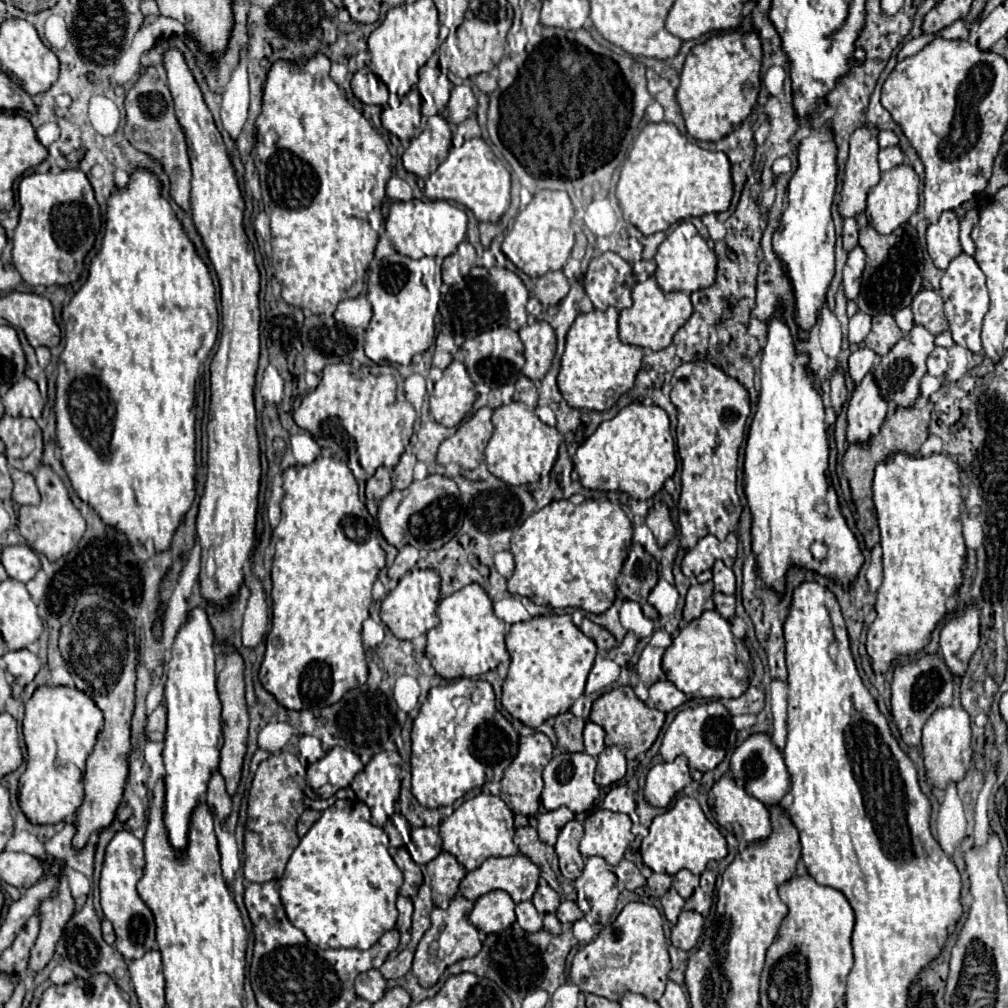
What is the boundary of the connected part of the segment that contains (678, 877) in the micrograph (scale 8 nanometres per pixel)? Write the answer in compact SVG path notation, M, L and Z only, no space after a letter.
M680 870L678 874L674 874L674 888L686 900L698 888L698 878L692 872L688 872L688 870Z

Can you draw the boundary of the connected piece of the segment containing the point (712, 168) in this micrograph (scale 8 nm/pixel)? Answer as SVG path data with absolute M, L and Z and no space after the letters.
M658 122L658 124L646 124L644 130L638 134L638 138L634 140L634 146L628 154L628 160L624 162L622 166L622 172L620 172L620 180L618 180L618 186L616 186L616 196L618 196L618 202L620 202L620 208L622 208L622 214L624 214L624 220L634 224L642 234L654 234L654 232L662 232L662 230L668 230L672 224L680 222L680 220L690 220L694 216L704 216L704 214L718 214L718 212L726 212L728 206L730 206L730 200L732 200L732 176L730 176L730 160L724 152L710 152L710 150L704 150L700 146L696 146L694 142L690 142L684 134L680 134L680 130L674 126L674 124L668 124L668 122Z

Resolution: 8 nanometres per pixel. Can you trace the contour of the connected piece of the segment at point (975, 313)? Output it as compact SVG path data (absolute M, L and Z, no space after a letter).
M960 252L960 256L956 256L950 262L948 270L942 276L940 294L944 298L944 310L950 322L950 332L954 336L954 342L966 346L974 354L982 354L980 328L982 328L982 318L988 312L988 290L986 290L986 276L972 256Z

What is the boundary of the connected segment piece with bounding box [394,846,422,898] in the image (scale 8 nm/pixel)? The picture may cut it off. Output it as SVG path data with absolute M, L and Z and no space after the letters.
M404 846L398 848L398 852L394 854L394 862L404 874L404 884L400 888L400 894L408 896L408 898L414 898L418 888L420 888L420 884L422 884L422 870L420 870L420 866L410 858L410 854L408 854L408 850Z

